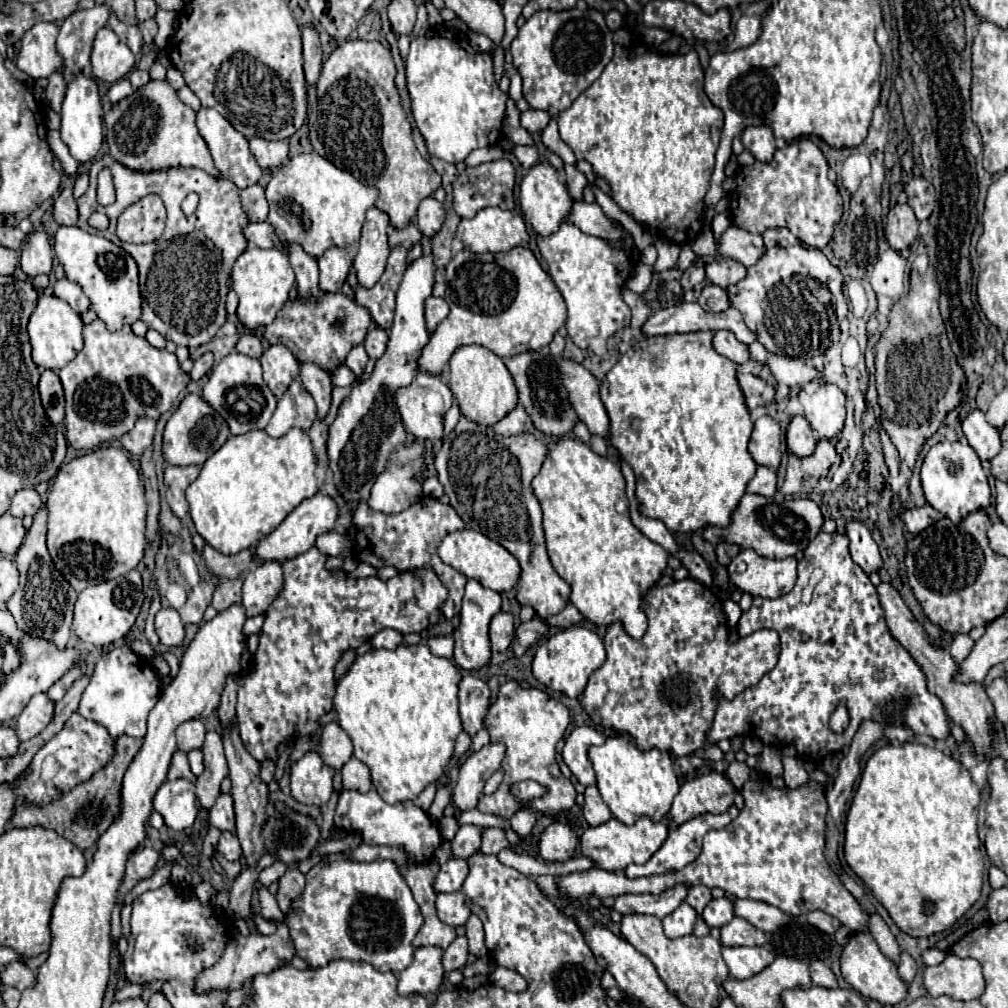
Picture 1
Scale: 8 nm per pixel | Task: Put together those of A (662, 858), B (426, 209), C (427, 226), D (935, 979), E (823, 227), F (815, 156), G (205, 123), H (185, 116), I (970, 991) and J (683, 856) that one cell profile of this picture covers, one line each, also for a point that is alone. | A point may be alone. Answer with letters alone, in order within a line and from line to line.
A J
B C
D I
E F
G
H

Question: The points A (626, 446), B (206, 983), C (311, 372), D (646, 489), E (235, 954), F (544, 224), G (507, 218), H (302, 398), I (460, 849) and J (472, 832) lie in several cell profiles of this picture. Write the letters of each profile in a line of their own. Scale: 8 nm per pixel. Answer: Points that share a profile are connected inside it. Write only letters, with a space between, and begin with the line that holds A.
A D
B E
C
F
G
H
I J

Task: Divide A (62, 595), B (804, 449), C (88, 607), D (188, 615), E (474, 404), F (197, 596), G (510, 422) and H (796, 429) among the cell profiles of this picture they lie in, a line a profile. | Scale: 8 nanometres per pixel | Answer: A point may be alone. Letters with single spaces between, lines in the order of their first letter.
A
B H
C
D F
E
G

